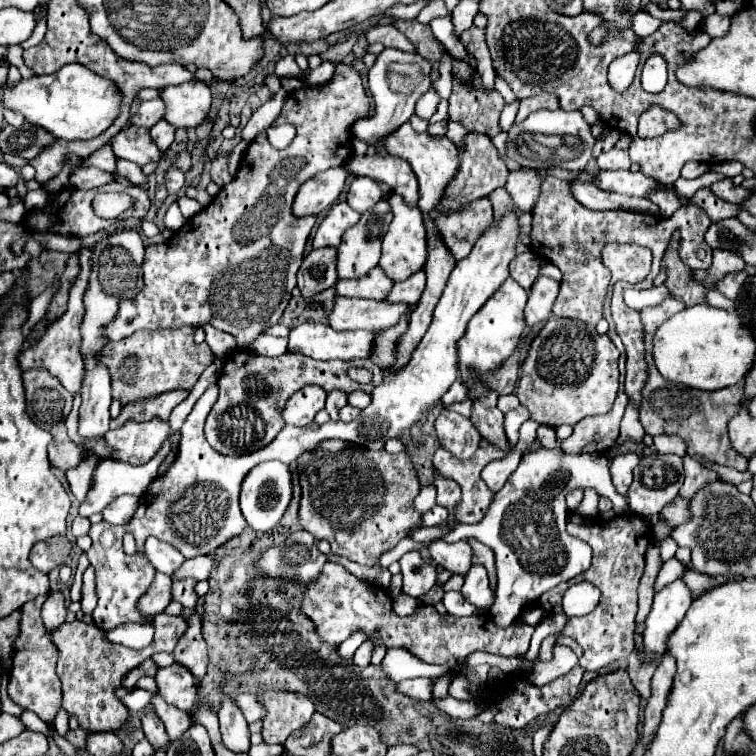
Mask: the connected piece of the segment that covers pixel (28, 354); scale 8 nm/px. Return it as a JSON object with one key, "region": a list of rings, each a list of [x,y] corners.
{"region":[[[81,247],[77,255],[79,255],[79,277],[75,277],[75,281],[71,281],[67,310],[48,328],[37,345],[21,352],[21,355],[17,357],[21,371],[45,367],[51,375],[59,377],[63,385],[69,385],[69,387],[73,385],[73,393],[77,393],[81,389],[81,379],[83,379],[83,361],[81,361],[81,353],[79,353],[79,339],[81,339],[80,325],[83,320],[83,293],[85,293],[87,277],[89,277],[91,251],[87,247]]]}

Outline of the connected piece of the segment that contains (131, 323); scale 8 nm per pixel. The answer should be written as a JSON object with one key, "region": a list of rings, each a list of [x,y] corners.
{"region":[[[339,63],[333,79],[323,87],[303,87],[287,95],[285,107],[281,111],[279,123],[291,123],[297,129],[293,143],[287,149],[275,149],[267,141],[267,133],[259,133],[241,159],[241,167],[233,181],[225,185],[209,207],[201,209],[195,217],[187,219],[185,225],[175,231],[175,235],[163,243],[147,245],[143,261],[143,289],[133,301],[121,301],[115,321],[107,327],[109,341],[121,341],[141,329],[165,329],[165,327],[199,327],[205,323],[235,337],[239,347],[249,347],[267,327],[275,325],[283,315],[291,291],[295,287],[295,273],[303,261],[303,251],[307,237],[317,221],[317,215],[295,217],[291,205],[295,193],[303,181],[311,179],[315,173],[345,165],[353,155],[353,125],[359,119],[369,117],[369,97],[365,93],[361,75]]]}

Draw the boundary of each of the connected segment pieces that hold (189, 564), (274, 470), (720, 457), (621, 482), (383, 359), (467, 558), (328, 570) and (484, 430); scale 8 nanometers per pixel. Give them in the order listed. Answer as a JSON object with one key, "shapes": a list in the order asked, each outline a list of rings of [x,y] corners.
{"shapes":[[[[211,555],[205,557],[193,557],[187,559],[181,569],[175,573],[175,579],[185,579],[185,577],[193,577],[193,579],[209,579],[209,573],[215,565],[215,559]]],[[[265,461],[259,463],[255,469],[251,469],[241,485],[241,511],[245,521],[249,523],[251,529],[267,533],[271,531],[283,517],[283,513],[287,511],[289,503],[293,497],[293,489],[291,489],[291,471],[289,465],[281,463],[281,461]]],[[[667,297],[661,305],[657,307],[647,307],[641,311],[641,319],[645,325],[645,359],[649,365],[649,381],[643,389],[643,401],[641,401],[641,411],[639,411],[639,421],[643,429],[651,435],[677,435],[687,443],[687,455],[701,461],[709,459],[719,465],[733,467],[737,471],[747,471],[747,461],[737,455],[729,443],[727,437],[727,423],[735,413],[741,409],[743,401],[743,383],[735,383],[733,387],[719,389],[719,391],[697,391],[679,383],[665,381],[665,377],[655,369],[653,361],[653,335],[655,329],[675,313],[679,313],[685,305],[677,299]]],[[[627,453],[627,455],[617,455],[611,461],[611,477],[613,477],[613,485],[615,489],[625,495],[629,485],[631,485],[631,473],[635,469],[635,465],[639,463],[639,457],[635,453]]],[[[407,315],[401,317],[401,321],[391,329],[391,331],[385,331],[385,333],[379,333],[377,339],[375,339],[375,349],[373,349],[373,363],[377,363],[383,371],[387,367],[393,365],[395,361],[395,345],[397,345],[397,339],[401,337],[401,333],[407,329]]],[[[433,541],[429,545],[423,545],[433,563],[441,565],[443,569],[449,569],[453,573],[465,575],[471,567],[471,545],[467,545],[467,541],[457,541],[457,543],[445,543],[445,541]]],[[[327,563],[321,571],[321,577],[307,587],[303,611],[309,619],[313,619],[319,637],[333,647],[341,645],[349,633],[357,629],[363,629],[367,637],[371,637],[377,629],[385,647],[405,647],[425,663],[449,665],[451,669],[463,665],[465,657],[477,649],[505,657],[525,655],[535,631],[531,625],[517,623],[511,623],[507,629],[499,629],[489,615],[481,613],[471,617],[455,617],[449,613],[439,615],[433,605],[419,605],[411,617],[397,617],[391,609],[391,597],[385,593],[385,589],[359,581],[339,563]]],[[[491,391],[479,401],[473,401],[471,423],[481,433],[481,437],[487,439],[491,445],[511,451],[513,447],[507,445],[507,435],[503,429],[503,413],[497,408],[498,397],[498,393]]]]}

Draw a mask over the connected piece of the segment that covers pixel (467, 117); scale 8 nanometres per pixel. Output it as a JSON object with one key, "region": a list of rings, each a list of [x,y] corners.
{"region":[[[475,73],[473,83],[475,83],[475,87],[465,87],[465,85],[453,81],[453,93],[449,99],[449,119],[463,123],[469,131],[479,131],[479,133],[493,137],[499,133],[499,115],[501,115],[503,105],[505,105],[503,97],[497,91],[493,91],[491,95],[483,95],[483,87],[481,87],[477,73]]]}

